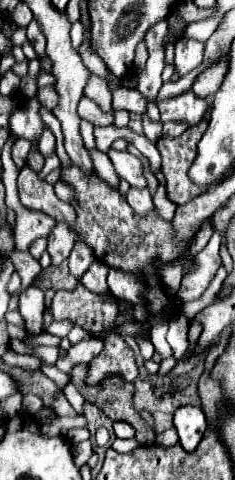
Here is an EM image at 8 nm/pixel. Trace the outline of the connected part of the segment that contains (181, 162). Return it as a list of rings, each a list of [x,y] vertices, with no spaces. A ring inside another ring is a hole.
[[[201,120],[199,124],[187,128],[177,138],[159,138],[157,150],[161,154],[161,172],[165,176],[167,198],[175,204],[187,204],[195,196],[203,194],[207,188],[197,186],[189,180],[187,170],[197,156],[197,144],[207,130],[207,122]]]

